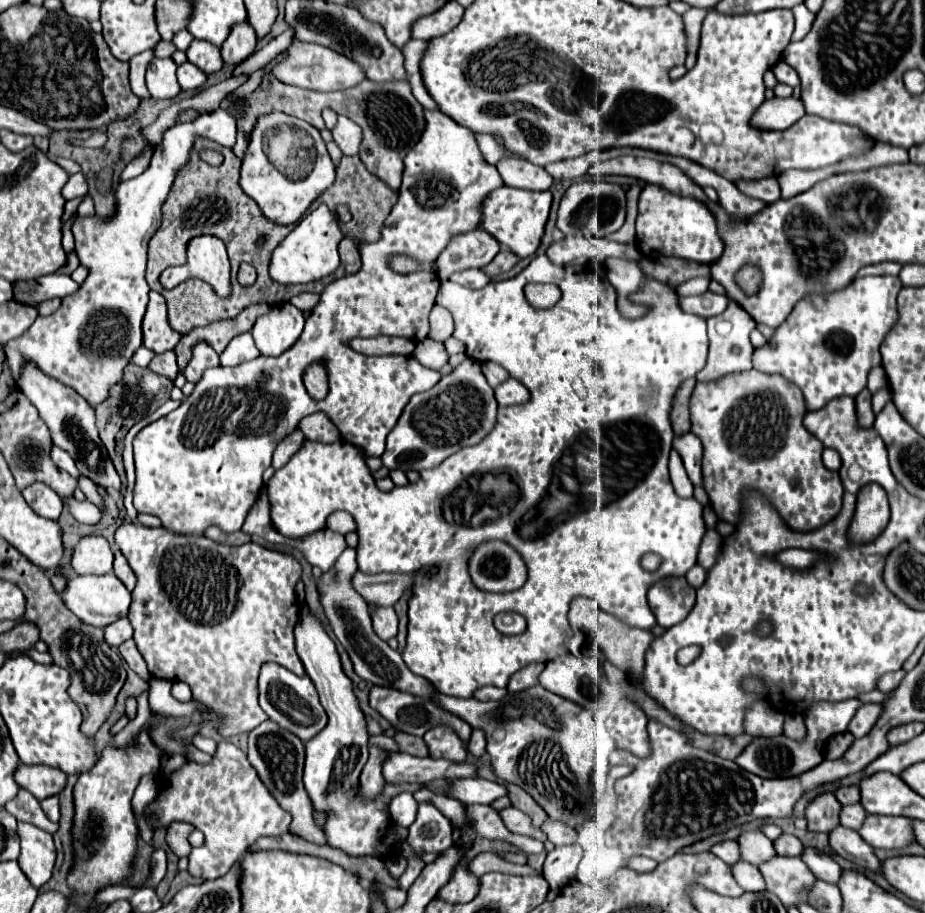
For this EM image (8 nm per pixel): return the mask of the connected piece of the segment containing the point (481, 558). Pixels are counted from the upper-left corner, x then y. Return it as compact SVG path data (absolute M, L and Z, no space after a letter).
M498 539L484 541L472 551L468 557L468 573L478 589L492 593L516 591L528 579L522 557Z

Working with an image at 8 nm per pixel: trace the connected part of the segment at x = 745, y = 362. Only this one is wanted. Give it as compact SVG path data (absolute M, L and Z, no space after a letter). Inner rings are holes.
M730 301L728 309L722 315L708 317L706 325L708 325L708 337L710 337L710 353L708 353L704 369L696 375L698 381L716 381L732 371L752 369L750 359L752 359L754 347L750 343L750 331L756 329L756 323L736 301Z

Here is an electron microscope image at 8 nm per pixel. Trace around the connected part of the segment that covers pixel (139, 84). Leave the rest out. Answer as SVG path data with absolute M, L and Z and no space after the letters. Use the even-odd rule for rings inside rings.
M144 51L140 55L134 55L128 63L130 63L130 87L138 97L150 97L146 83L144 83L144 67L148 67L148 63L152 61L152 51Z

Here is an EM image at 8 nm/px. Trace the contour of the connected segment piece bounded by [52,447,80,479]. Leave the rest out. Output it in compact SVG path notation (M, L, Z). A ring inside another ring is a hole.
M52 447L52 461L54 461L62 471L70 473L74 479L80 477L80 473L78 473L78 469L76 469L76 463L74 463L72 457L70 457L66 451L62 451L60 447Z

